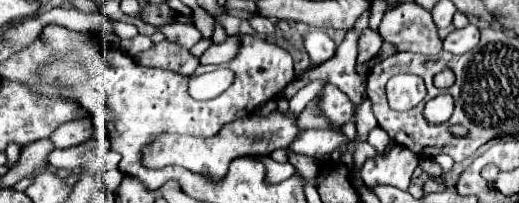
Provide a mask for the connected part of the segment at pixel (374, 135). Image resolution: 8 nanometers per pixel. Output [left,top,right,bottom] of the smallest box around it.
[367,126,391,155]

